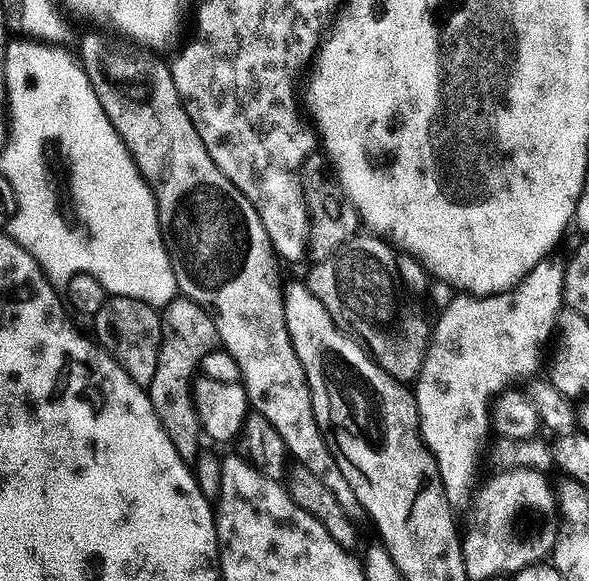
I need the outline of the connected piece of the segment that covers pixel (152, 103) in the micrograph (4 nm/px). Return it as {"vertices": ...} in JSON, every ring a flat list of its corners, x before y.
{"vertices":[[84,36,81,38,78,60,84,72,88,75,88,81,98,98,98,102,102,102,102,110,106,110,106,118,110,118,114,130,118,130,126,150,131,154,133,162,139,167,141,176,144,177,144,180,152,190,152,197,156,200,156,213,160,219,160,231,164,233,169,249,174,253,179,267,181,269,184,267,192,275,193,282,201,288,201,292,198,293,198,299,201,304,210,307,210,311,216,321,216,335,219,343,224,351,231,354,234,362,238,362,240,380,243,383,244,391,248,393,249,405,255,411,262,413,266,418,266,422,270,422,270,426,275,426,275,424,314,423,318,419,318,408,312,402,312,395,308,389,308,376,302,370,300,356,294,350,292,339,288,333,288,323,284,317,284,288,282,283,280,284,279,266,281,267,281,265,278,263,276,251,272,249,270,238,266,234,266,230,262,226,262,222,258,218,252,203,242,194,242,190,238,190,238,186,234,186,234,182,230,182,230,178,226,178,226,174,222,174,222,170,218,170,218,166,214,166,206,146,202,146,202,138,198,138,198,130,194,130,194,122,190,122,188,117,185,101,181,100,178,90,174,86,171,67,167,63,163,64,160,60,143,60,140,56,131,56,130,53,123,52,122,49,115,48,112,44,107,44,100,36]]}

